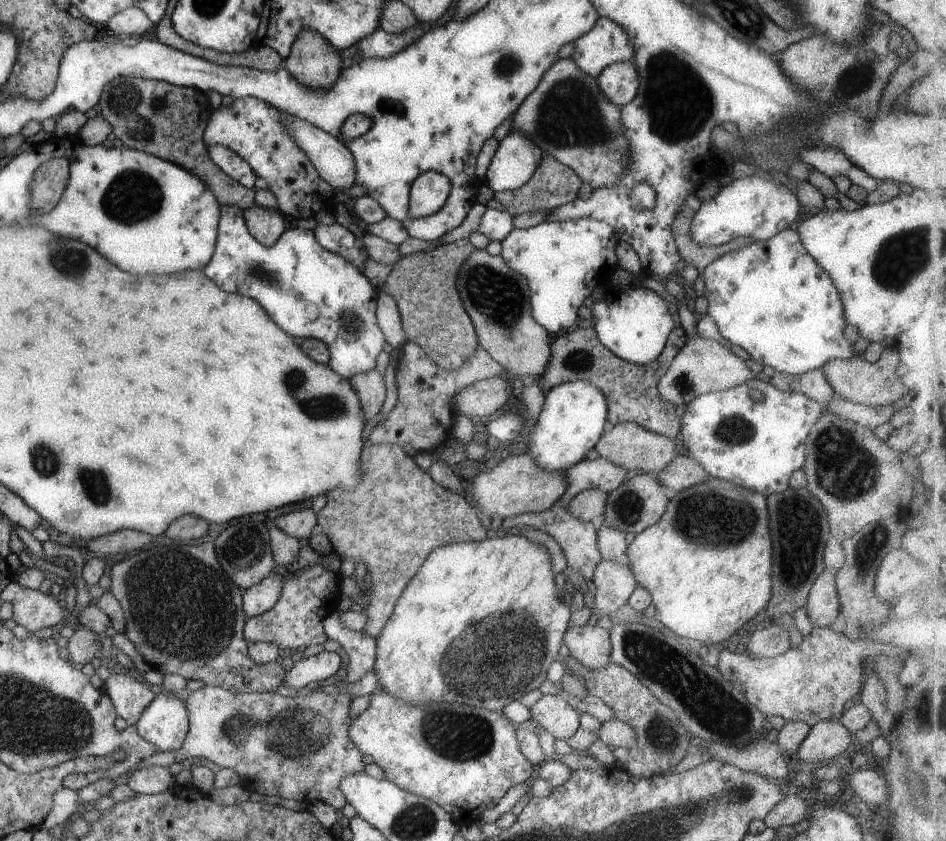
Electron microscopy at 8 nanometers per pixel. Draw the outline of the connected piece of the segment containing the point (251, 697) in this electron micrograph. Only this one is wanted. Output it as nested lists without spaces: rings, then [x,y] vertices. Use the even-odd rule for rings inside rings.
[[[204,686],[195,692],[190,692],[188,700],[186,700],[186,708],[188,708],[188,719],[189,719],[189,730],[186,734],[184,743],[178,748],[178,750],[170,750],[167,752],[159,752],[148,758],[142,760],[141,765],[151,766],[159,765],[164,767],[169,767],[174,763],[180,763],[183,760],[191,758],[205,758],[214,764],[217,764],[222,769],[230,768],[230,770],[235,770],[238,773],[238,776],[241,778],[262,778],[266,776],[268,782],[270,782],[270,793],[269,794],[278,794],[282,799],[294,799],[298,802],[301,802],[303,805],[308,806],[315,801],[321,801],[325,804],[328,804],[331,808],[336,810],[342,809],[345,804],[347,804],[344,794],[339,790],[340,780],[346,778],[348,774],[358,774],[358,772],[363,772],[365,763],[363,762],[363,755],[360,750],[354,745],[354,742],[350,740],[348,734],[348,728],[352,724],[352,720],[355,718],[350,716],[350,705],[353,702],[353,699],[348,694],[342,694],[342,692],[333,692],[332,694],[325,694],[320,689],[316,692],[301,691],[298,694],[289,693],[289,692],[258,692],[258,693],[242,693],[234,694],[230,690],[225,690],[220,686]]]

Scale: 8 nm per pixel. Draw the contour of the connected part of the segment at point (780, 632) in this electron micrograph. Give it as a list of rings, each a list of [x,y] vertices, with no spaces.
[[[773,623],[764,630],[753,632],[746,648],[753,657],[772,658],[787,652],[791,648],[791,640],[787,631]]]

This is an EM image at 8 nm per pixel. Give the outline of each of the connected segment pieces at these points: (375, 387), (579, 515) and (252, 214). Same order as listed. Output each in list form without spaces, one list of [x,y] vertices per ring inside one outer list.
[[[374,369],[352,376],[349,382],[358,394],[360,408],[364,412],[364,422],[367,423],[381,412],[386,399],[385,381]]]
[[[585,489],[578,492],[575,498],[568,502],[568,514],[579,521],[597,523],[601,521],[606,509],[608,492],[598,489]]]
[[[254,203],[243,215],[250,235],[264,248],[272,248],[286,231],[284,215],[278,210],[266,210]]]

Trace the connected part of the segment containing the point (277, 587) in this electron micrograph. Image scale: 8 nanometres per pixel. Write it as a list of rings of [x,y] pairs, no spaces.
[[[271,573],[243,592],[243,612],[246,619],[267,612],[278,602],[282,593],[282,578],[283,576]]]

